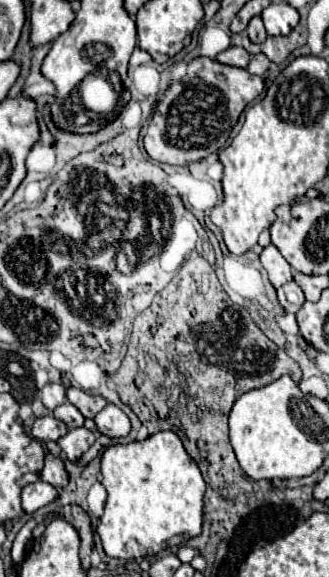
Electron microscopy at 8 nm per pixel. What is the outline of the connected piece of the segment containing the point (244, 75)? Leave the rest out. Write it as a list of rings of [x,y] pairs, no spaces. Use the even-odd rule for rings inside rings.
[[[207,57],[193,59],[187,63],[187,75],[165,91],[163,101],[151,115],[143,137],[147,155],[167,165],[189,165],[205,159],[225,145],[243,109],[257,99],[263,89],[263,79],[251,75],[247,69],[219,65]]]

